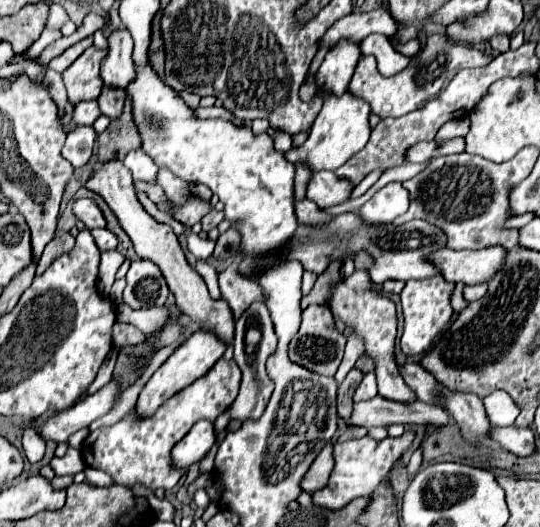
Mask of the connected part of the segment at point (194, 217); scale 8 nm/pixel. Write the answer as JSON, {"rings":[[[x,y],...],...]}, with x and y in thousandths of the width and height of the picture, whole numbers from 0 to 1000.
{"rings":[[[354,374],[339,397],[324,393],[324,416],[343,427],[361,427],[383,400],[387,400],[383,385],[376,385],[369,374]]]}

